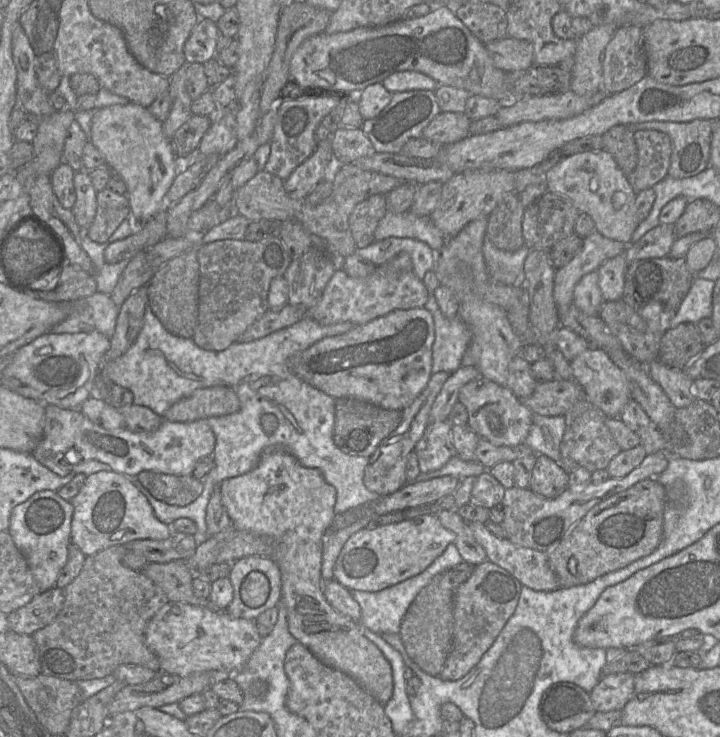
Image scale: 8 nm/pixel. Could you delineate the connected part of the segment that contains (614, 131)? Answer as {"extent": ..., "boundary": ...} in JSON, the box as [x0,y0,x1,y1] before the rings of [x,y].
{"extent":[603,125,638,175],"boundary":[[[615,125],[603,135],[606,151],[612,154],[621,170],[627,175],[638,162],[638,151],[634,139],[634,130],[627,125]]]}

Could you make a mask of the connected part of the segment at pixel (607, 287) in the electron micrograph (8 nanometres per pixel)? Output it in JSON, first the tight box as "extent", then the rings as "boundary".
{"extent":[599,254,629,301],"boundary":[[[623,254],[606,260],[599,266],[599,287],[604,301],[622,300],[625,273],[629,262]]]}

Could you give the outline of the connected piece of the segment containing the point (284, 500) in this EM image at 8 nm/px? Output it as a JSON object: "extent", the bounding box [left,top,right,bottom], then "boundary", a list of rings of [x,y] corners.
{"extent":[219,449,394,706],"boundary":[[[279,449],[263,453],[252,470],[225,479],[219,489],[233,527],[275,539],[270,557],[281,572],[281,602],[287,610],[292,636],[322,663],[352,677],[385,706],[394,691],[390,662],[365,637],[366,627],[334,609],[323,593],[323,537],[336,515],[336,489],[325,481],[319,469],[305,467],[292,454]]]}

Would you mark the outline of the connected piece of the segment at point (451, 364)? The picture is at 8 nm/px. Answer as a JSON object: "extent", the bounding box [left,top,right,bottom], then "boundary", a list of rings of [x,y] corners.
{"extent":[424,291,471,374],"boundary":[[[429,291],[424,305],[434,319],[435,339],[432,345],[432,374],[452,374],[461,364],[463,355],[471,342],[471,329],[459,316],[447,318],[443,315],[433,291]]]}

